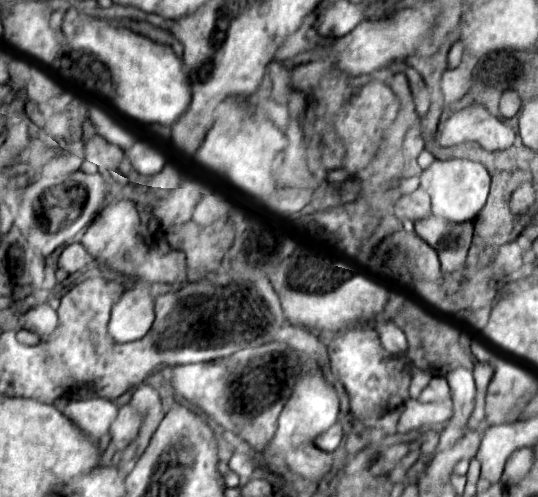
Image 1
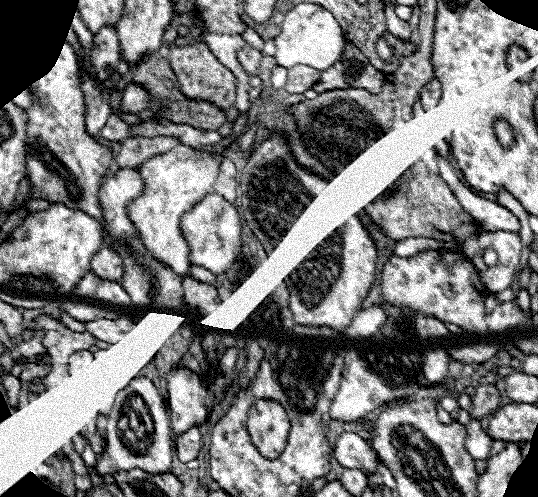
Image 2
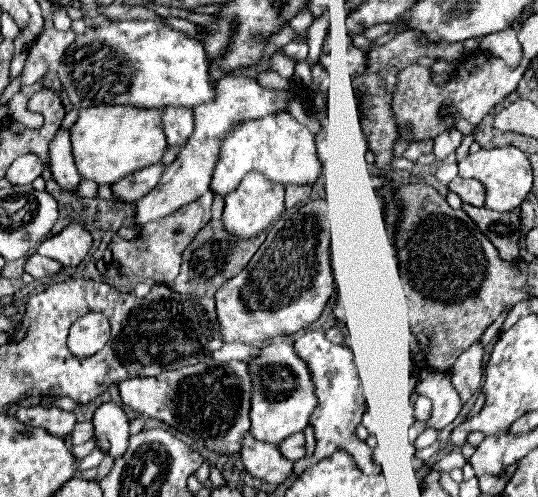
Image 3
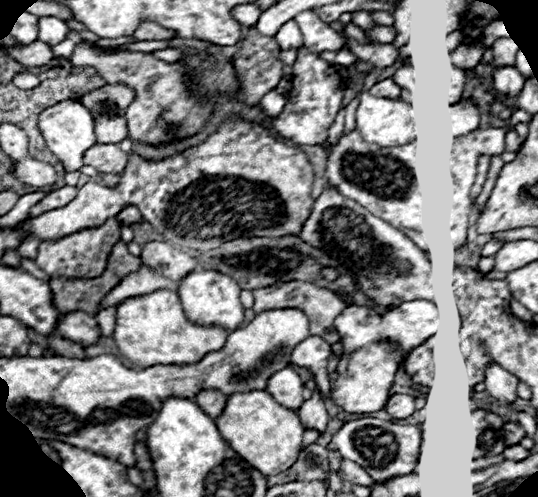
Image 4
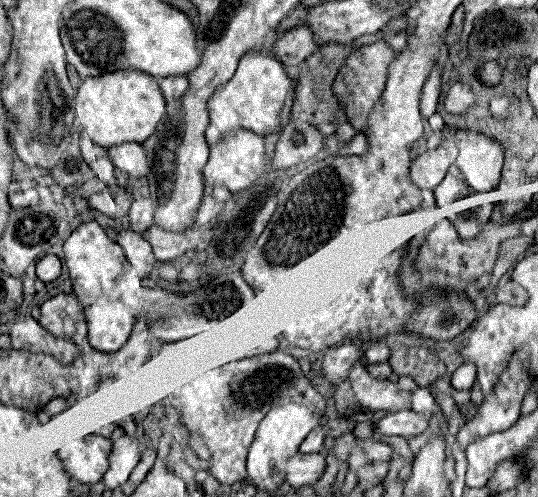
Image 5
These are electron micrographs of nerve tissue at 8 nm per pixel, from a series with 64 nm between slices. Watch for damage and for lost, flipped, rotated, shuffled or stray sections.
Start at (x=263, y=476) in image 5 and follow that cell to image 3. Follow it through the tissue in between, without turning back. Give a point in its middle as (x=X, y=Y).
(x=285, y=391)

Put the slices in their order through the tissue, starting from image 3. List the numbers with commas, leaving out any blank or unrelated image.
3, 2, 1, 4, 5

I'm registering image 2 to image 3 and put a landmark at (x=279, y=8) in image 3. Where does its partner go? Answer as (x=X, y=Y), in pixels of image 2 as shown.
(x=61, y=119)

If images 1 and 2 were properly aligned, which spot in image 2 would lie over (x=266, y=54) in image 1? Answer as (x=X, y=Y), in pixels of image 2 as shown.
(x=93, y=133)

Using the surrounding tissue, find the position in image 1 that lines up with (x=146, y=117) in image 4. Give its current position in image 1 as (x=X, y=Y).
(x=417, y=262)

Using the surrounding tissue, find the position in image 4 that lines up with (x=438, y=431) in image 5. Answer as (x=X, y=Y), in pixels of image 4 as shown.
(x=302, y=2)

